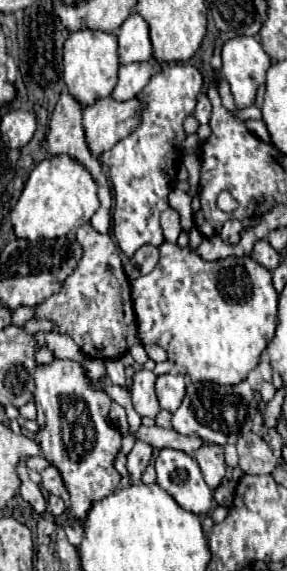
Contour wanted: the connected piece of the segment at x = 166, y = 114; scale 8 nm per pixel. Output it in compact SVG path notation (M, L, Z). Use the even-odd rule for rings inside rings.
M189 63L161 65L161 73L155 75L141 91L147 109L139 129L101 155L101 161L109 167L111 183L115 189L113 235L127 257L131 257L145 243L161 245L165 241L159 215L169 209L167 197L181 165L181 143L187 137L183 123L189 115L195 113L201 87L203 77L197 67Z

